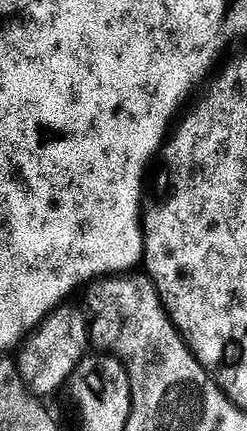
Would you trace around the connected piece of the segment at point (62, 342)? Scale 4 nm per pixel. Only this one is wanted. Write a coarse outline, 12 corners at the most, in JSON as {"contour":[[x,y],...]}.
{"contour":[[61,304],[18,354],[22,380],[47,396],[90,350],[90,322]]}

